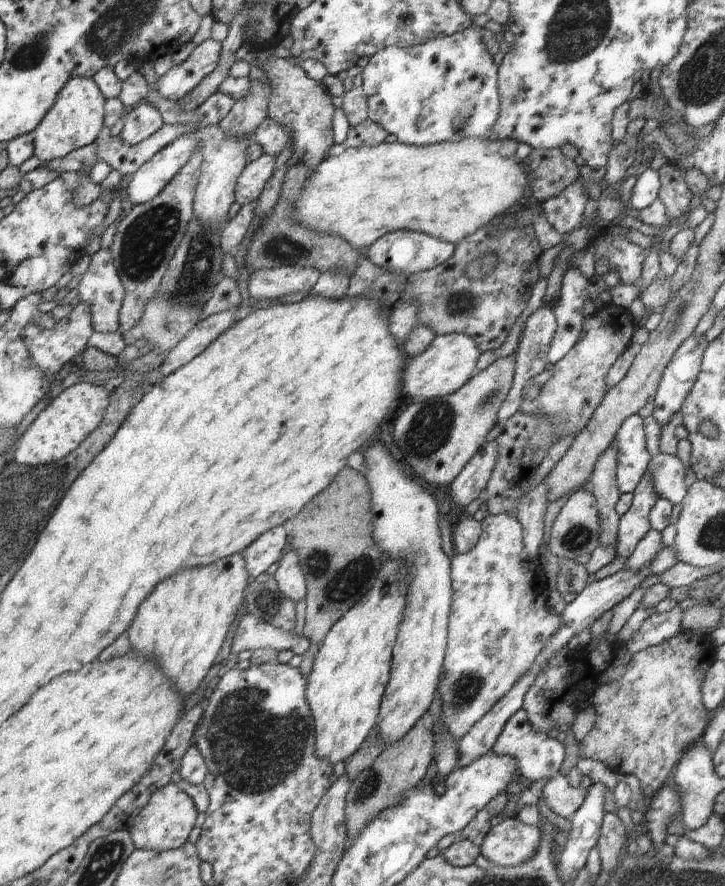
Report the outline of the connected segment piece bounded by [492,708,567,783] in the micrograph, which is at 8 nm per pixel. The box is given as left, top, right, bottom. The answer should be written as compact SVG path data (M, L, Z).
M522 708L508 720L499 740L496 740L492 752L514 758L519 774L534 783L542 778L548 780L561 771L567 751L565 744L558 742L554 735L535 731L533 726L530 725L527 713Z

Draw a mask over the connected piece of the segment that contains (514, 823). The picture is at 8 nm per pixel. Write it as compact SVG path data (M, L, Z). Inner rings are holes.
M516 815L494 822L483 844L480 855L492 865L514 867L533 859L539 850L541 834L537 825L526 825Z

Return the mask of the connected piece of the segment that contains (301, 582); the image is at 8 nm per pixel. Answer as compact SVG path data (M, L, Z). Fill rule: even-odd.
M286 549L280 566L275 573L275 580L280 591L288 600L296 604L302 602L307 594L304 574L300 571L298 556L294 550Z

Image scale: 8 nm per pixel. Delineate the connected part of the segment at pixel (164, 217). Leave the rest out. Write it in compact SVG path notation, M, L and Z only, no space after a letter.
M201 144L197 147L197 152L191 157L191 160L174 176L174 179L150 202L142 205L128 205L125 214L119 220L118 231L112 240L112 246L109 247L114 267L116 268L120 283L124 288L124 299L119 309L118 319L119 328L122 333L118 336L124 336L140 321L144 308L152 296L160 288L164 274L168 269L170 260L174 257L178 244L182 241L183 235L187 230L189 221L193 218L193 203L195 198L195 189L198 185L201 173L202 154Z

